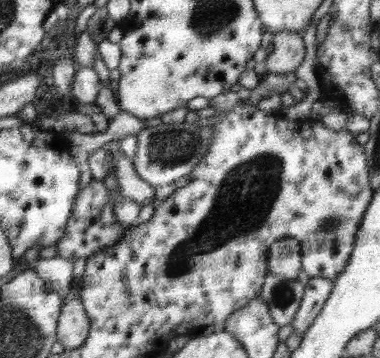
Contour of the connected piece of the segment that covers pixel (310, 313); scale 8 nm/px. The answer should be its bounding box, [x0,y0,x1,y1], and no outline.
[291,277,333,334]

